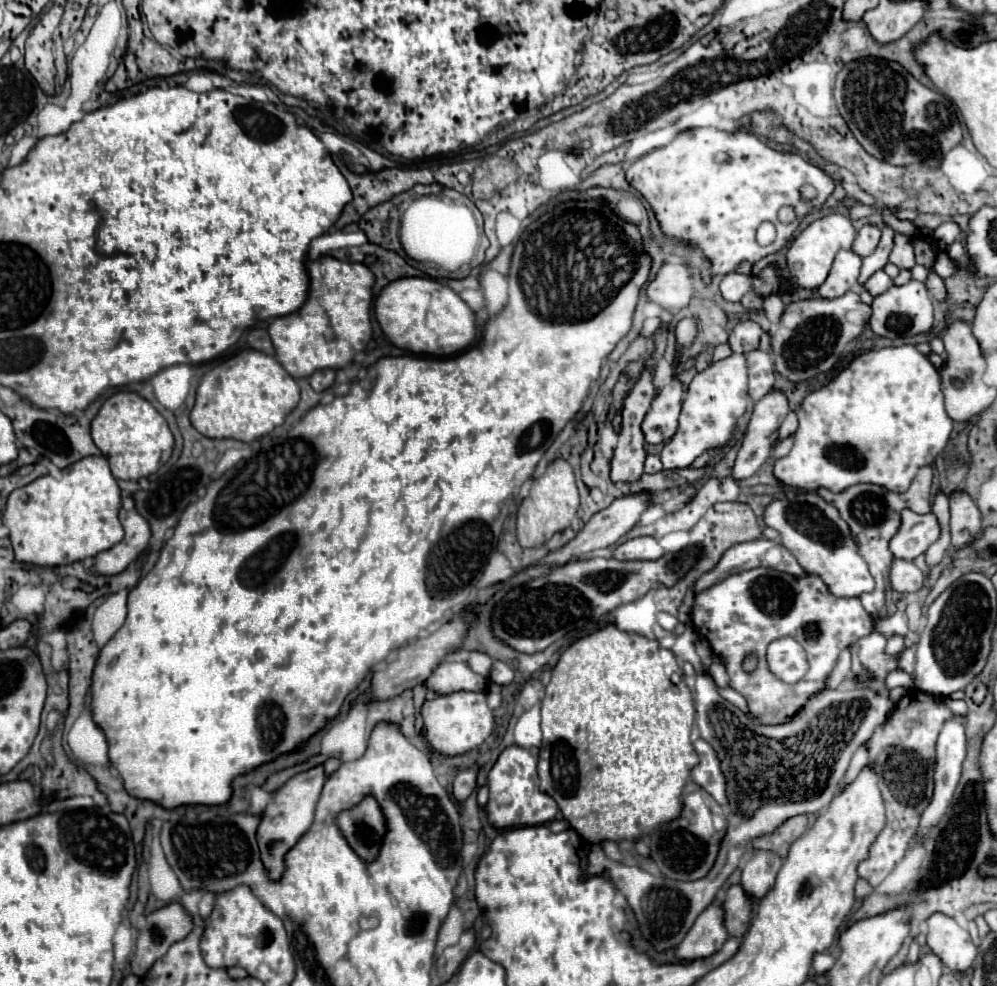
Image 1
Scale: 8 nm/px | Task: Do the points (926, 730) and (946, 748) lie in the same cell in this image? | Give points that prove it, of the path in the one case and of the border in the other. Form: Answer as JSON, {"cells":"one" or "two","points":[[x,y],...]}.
{"cells":"two","points":[[920,823],[924,810],[930,805],[935,788],[935,749],[937,739],[943,723],[953,715]]}

